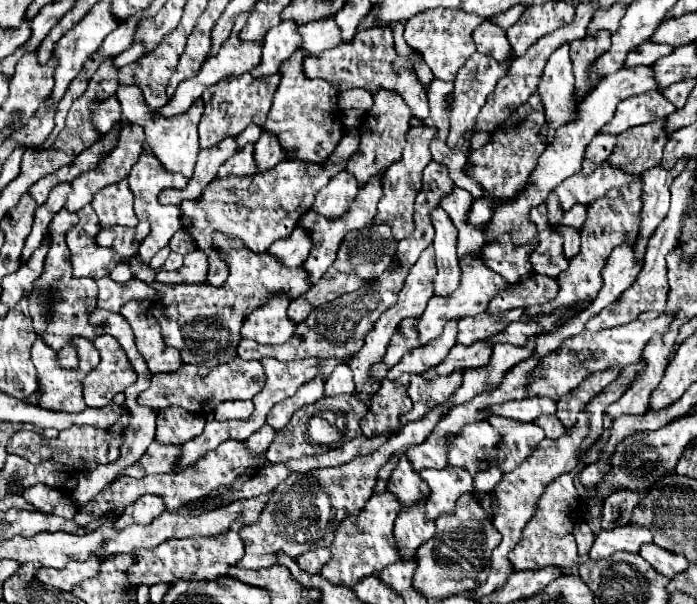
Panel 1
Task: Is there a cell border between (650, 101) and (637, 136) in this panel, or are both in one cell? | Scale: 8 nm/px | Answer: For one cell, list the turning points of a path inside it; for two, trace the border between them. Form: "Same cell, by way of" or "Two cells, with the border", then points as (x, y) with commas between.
Two cells, with the border (616, 136), (632, 127), (664, 120)

